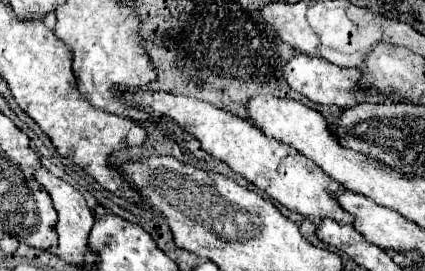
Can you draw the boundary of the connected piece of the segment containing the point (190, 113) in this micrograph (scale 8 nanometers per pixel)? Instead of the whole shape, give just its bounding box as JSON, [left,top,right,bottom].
[134,91,352,224]

